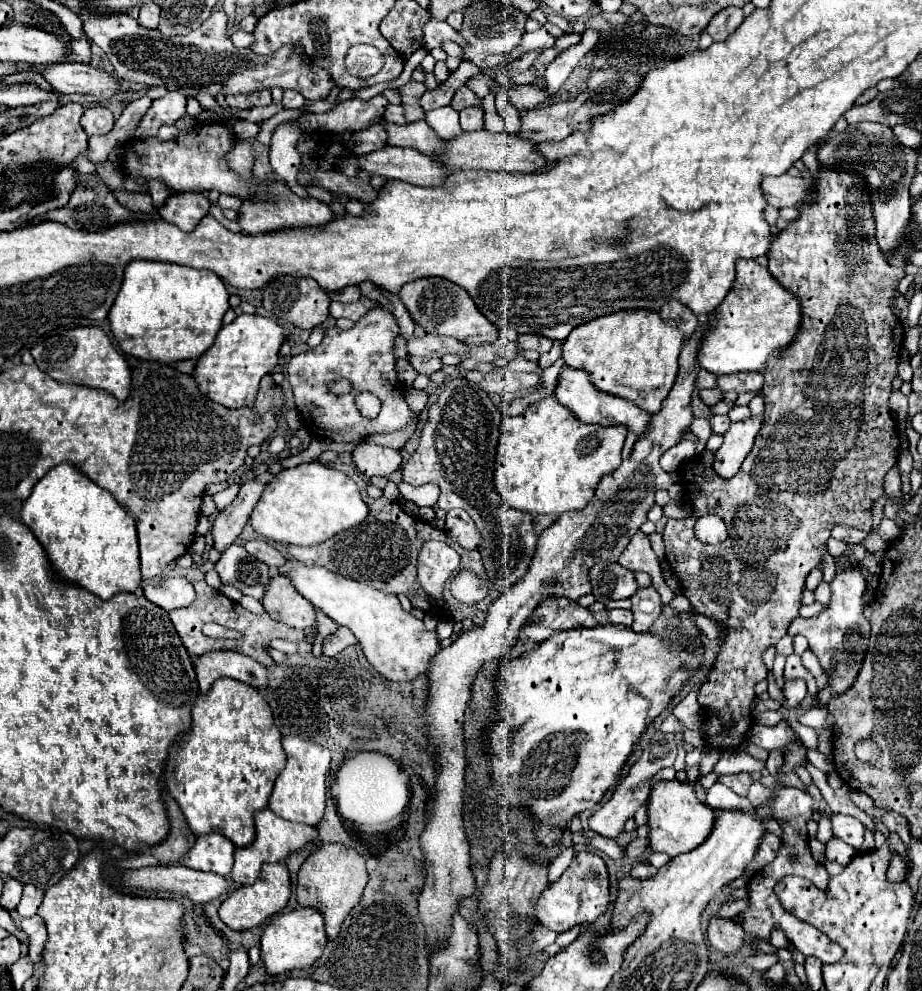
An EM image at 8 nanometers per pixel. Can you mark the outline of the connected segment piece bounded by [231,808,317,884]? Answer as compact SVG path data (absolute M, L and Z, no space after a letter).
M269 808L255 812L255 840L249 846L243 848L235 848L235 864L231 870L231 878L237 884L253 884L259 878L259 870L265 862L283 862L291 852L299 850L301 846L305 846L307 842L313 842L317 838L317 828L315 826L307 826L307 824L299 824L299 822L289 822L281 816L277 816L275 812L271 812Z

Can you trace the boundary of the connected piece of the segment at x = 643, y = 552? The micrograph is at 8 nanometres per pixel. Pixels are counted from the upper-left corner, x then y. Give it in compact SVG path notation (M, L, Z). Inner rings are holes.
M637 532L629 546L623 550L623 554L619 556L617 560L623 568L631 570L631 572L637 572L637 570L643 570L647 574L653 576L653 588L659 592L661 600L665 606L669 606L669 602L673 600L673 592L669 590L669 586L665 584L663 576L661 576L661 566L659 566L659 560L655 556L655 552L651 550L651 544L649 544L649 538L643 534L643 532Z

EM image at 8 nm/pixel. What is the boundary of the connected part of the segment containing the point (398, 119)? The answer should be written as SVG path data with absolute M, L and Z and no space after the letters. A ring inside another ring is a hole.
M387 106L383 118L387 122L393 122L393 124L405 124L405 116L403 116L403 106Z

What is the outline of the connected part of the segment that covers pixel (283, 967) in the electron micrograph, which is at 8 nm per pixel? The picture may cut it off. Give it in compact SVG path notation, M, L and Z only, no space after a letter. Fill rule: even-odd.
M295 908L291 912L277 914L261 936L261 956L269 974L281 974L295 968L309 968L323 952L327 942L323 928L323 914L313 908Z

